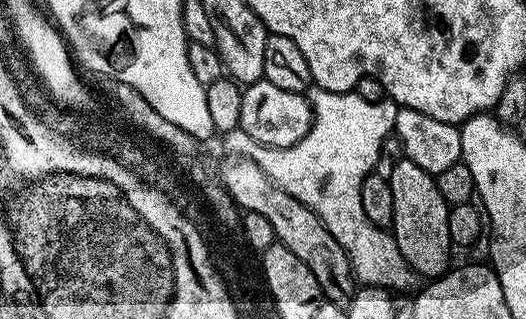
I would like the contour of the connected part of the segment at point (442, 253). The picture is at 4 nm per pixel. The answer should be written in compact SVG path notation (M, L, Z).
M397 159L392 171L387 172L390 193L394 193L394 217L390 234L400 256L417 276L439 277L449 270L448 258L454 252L448 220L450 204L444 200L442 193L438 193L435 178L426 173L426 169L418 169L418 165L409 159Z

